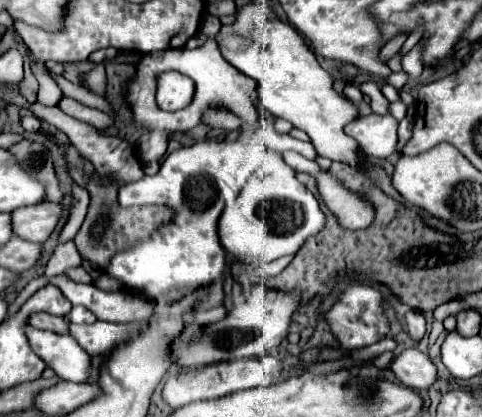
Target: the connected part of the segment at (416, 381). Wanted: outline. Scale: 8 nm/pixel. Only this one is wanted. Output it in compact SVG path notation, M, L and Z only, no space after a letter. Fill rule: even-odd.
M405 348L397 358L391 360L389 368L405 386L417 390L427 390L437 378L437 368L429 356L417 348Z

